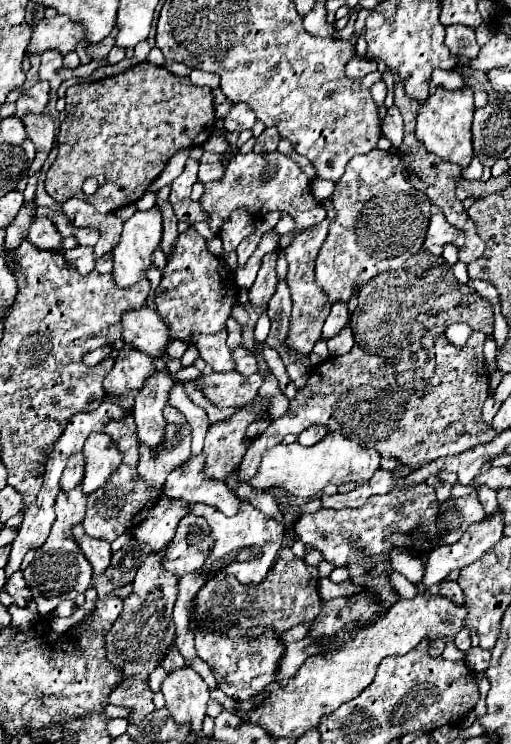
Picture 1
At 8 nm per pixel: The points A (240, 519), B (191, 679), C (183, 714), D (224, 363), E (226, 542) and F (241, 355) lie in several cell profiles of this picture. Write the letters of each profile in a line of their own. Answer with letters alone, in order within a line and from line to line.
A E
B C
D
F

